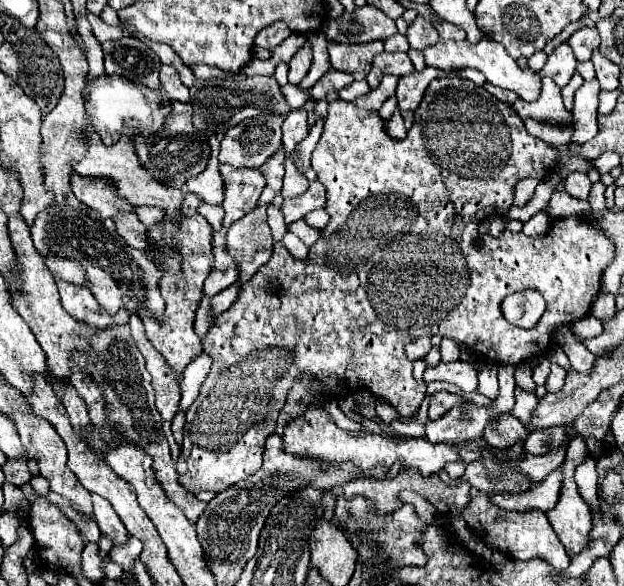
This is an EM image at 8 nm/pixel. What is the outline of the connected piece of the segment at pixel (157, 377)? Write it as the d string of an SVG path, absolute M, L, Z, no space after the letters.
M132 314L128 324L130 324L138 350L146 358L146 368L152 374L152 386L156 390L156 408L164 420L172 422L174 414L178 412L178 404L180 404L180 376L170 368L170 364L150 344L140 316Z

